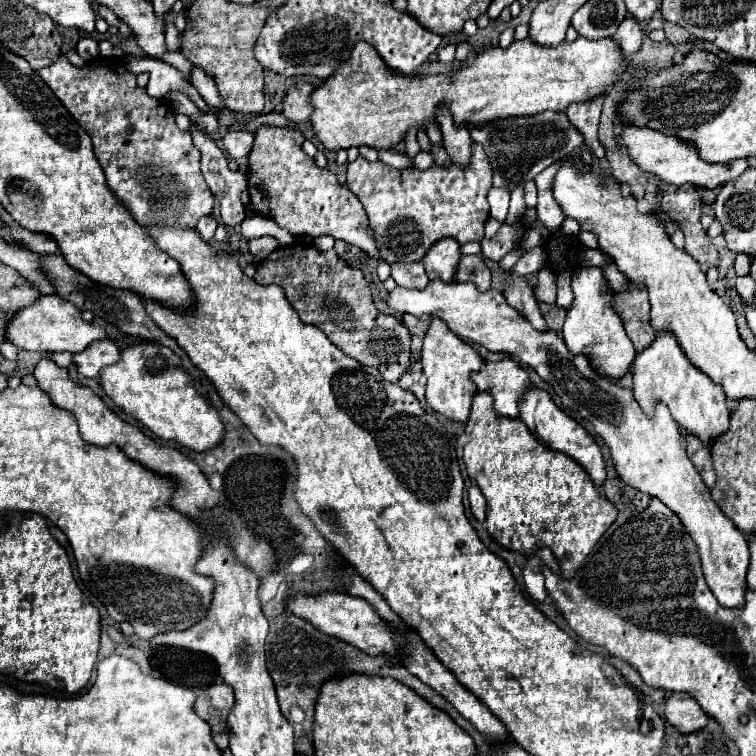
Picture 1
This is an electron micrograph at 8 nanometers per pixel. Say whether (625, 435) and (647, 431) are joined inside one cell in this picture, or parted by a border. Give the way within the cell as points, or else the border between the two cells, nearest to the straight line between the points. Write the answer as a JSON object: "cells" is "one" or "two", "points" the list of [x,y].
{"cells":"one","points":[[637,439]]}

